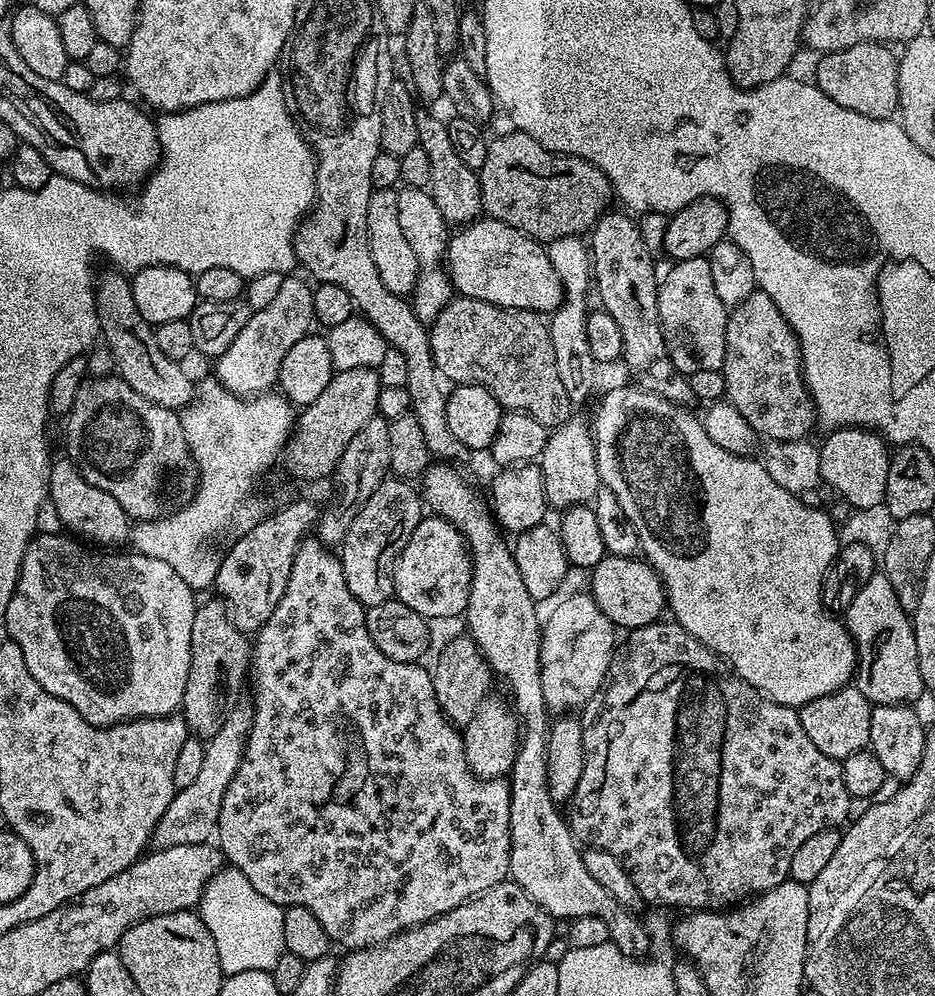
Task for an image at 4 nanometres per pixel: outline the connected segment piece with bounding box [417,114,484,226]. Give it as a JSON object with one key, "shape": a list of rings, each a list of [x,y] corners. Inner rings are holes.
{"shape":[[[420,114],[417,118],[418,147],[426,150],[430,158],[430,193],[438,204],[449,225],[463,226],[471,224],[481,215],[484,203],[480,193],[480,177],[478,172],[466,166],[459,158],[454,143],[450,140],[447,123],[436,116]]]}

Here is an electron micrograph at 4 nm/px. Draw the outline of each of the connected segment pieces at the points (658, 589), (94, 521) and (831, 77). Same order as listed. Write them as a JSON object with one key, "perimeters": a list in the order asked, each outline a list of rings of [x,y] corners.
{"perimeters":[[[[605,554],[602,562],[591,568],[590,576],[592,576],[590,594],[594,602],[598,602],[602,614],[606,614],[606,618],[610,618],[610,622],[615,624],[617,629],[645,628],[647,624],[655,624],[661,619],[660,611],[663,613],[666,608],[664,584],[647,559]]],[[[61,458],[57,464],[55,461],[48,469],[48,499],[54,502],[54,510],[58,510],[58,518],[62,518],[65,529],[81,541],[96,546],[120,546],[123,540],[125,543],[129,539],[130,517],[126,510],[122,510],[106,490],[98,490],[98,486],[86,482],[75,464],[67,458]]],[[[869,42],[866,44],[859,44],[858,46],[850,46],[846,50],[841,52],[829,52],[819,57],[820,65],[816,68],[816,77],[814,77],[814,83],[816,87],[821,88],[827,96],[834,102],[838,102],[838,106],[846,106],[846,110],[854,110],[858,114],[862,114],[866,118],[874,118],[875,120],[887,120],[897,111],[900,99],[898,98],[898,56],[894,51],[891,52],[891,47],[885,46],[880,42]]]]}

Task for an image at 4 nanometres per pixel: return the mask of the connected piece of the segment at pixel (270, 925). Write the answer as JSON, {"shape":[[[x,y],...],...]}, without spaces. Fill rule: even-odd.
{"shape":[[[221,867],[208,880],[204,893],[198,905],[198,914],[214,937],[214,946],[218,946],[218,958],[225,976],[242,974],[242,970],[271,970],[278,958],[284,953],[284,939],[282,938],[282,918],[284,908],[270,902],[270,898],[262,898],[254,886],[250,886],[250,878],[246,878],[237,868]]]}

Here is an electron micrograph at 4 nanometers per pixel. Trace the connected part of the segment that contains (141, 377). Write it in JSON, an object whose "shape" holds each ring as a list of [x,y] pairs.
{"shape":[[[108,270],[101,280],[99,277],[95,281],[94,287],[96,290],[96,313],[100,323],[99,335],[102,337],[103,343],[108,346],[110,354],[113,355],[116,363],[115,371],[120,379],[126,382],[126,386],[138,390],[138,394],[142,394],[142,398],[146,398],[158,406],[173,410],[183,410],[189,407],[194,400],[194,380],[191,380],[180,369],[183,368],[181,361],[171,360],[166,358],[166,354],[162,354],[161,348],[158,347],[155,327],[148,324],[146,318],[142,318],[142,314],[138,314],[138,306],[134,303],[134,290],[129,277],[119,270]]]}

